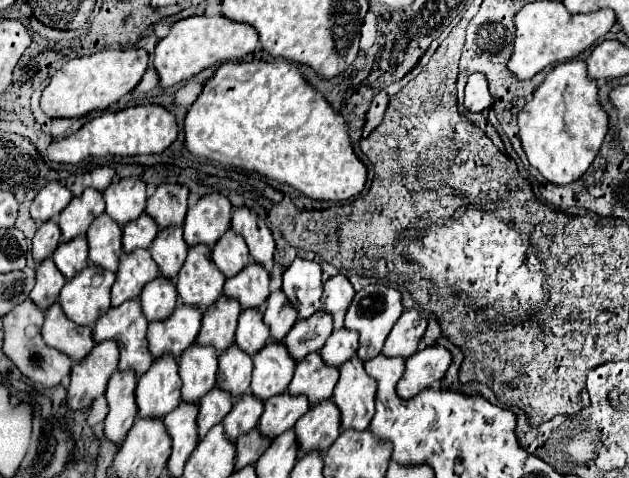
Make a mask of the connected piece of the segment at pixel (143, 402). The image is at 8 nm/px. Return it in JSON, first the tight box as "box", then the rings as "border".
{"box":[138,355,180,417],"border":[[[164,355],[152,363],[150,371],[138,379],[138,417],[164,417],[180,403],[180,375],[174,355]]]}

